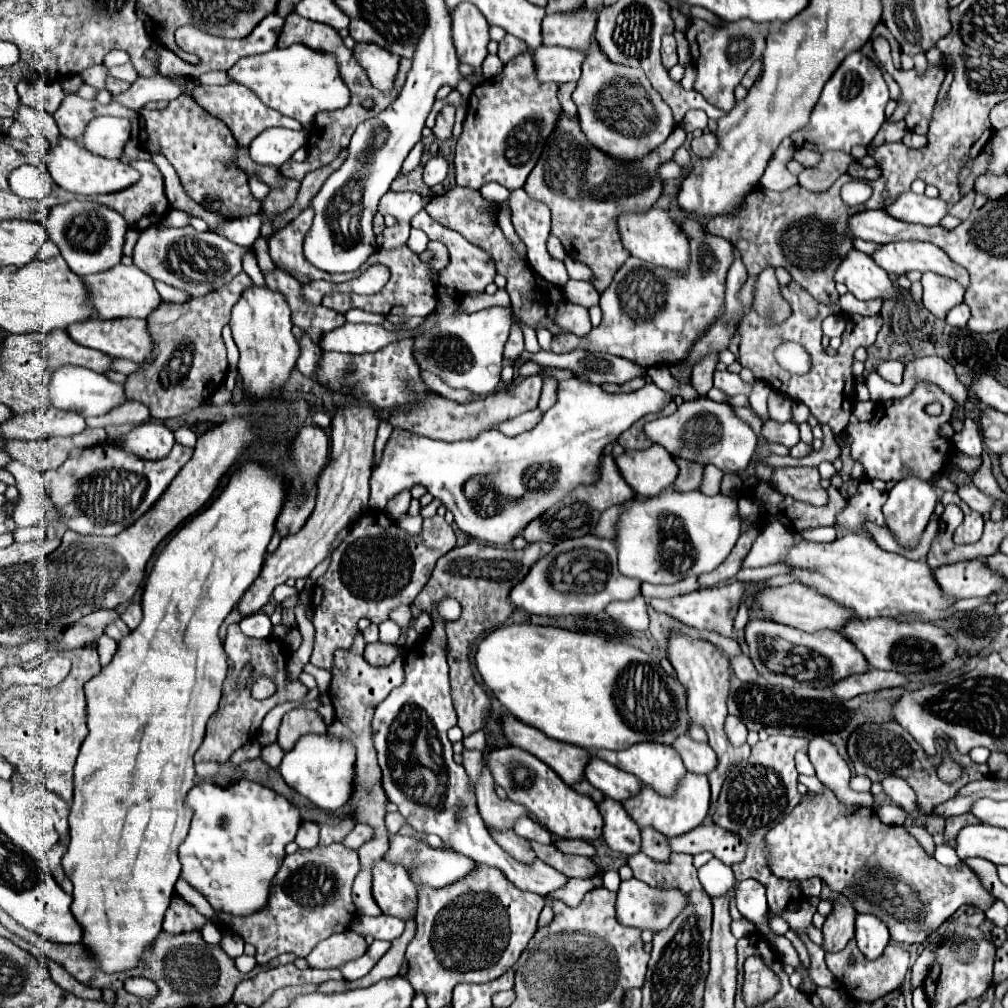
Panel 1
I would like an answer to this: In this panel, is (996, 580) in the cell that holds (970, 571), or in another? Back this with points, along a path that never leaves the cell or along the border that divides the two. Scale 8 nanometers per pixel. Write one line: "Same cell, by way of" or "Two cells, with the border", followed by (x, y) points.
Same cell, by way of (983, 577)

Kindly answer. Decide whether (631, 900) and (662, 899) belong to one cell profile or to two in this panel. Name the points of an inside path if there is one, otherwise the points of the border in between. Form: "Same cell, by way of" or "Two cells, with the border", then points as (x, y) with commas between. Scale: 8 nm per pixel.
Same cell, by way of (646, 900)

